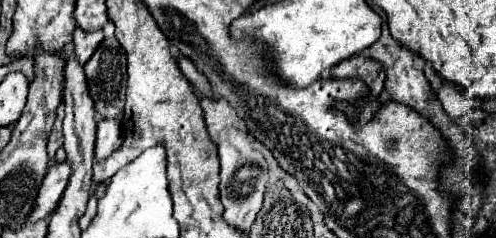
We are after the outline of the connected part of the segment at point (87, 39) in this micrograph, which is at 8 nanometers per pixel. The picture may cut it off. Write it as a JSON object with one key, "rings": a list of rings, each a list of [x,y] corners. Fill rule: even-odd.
{"rings":[[[77,28],[77,30],[73,32],[75,56],[79,58],[79,64],[85,64],[85,62],[93,56],[93,52],[95,52],[95,48],[99,46],[101,40],[103,40],[103,32],[101,32],[101,30],[99,30],[99,32],[85,32],[85,30]]]}

